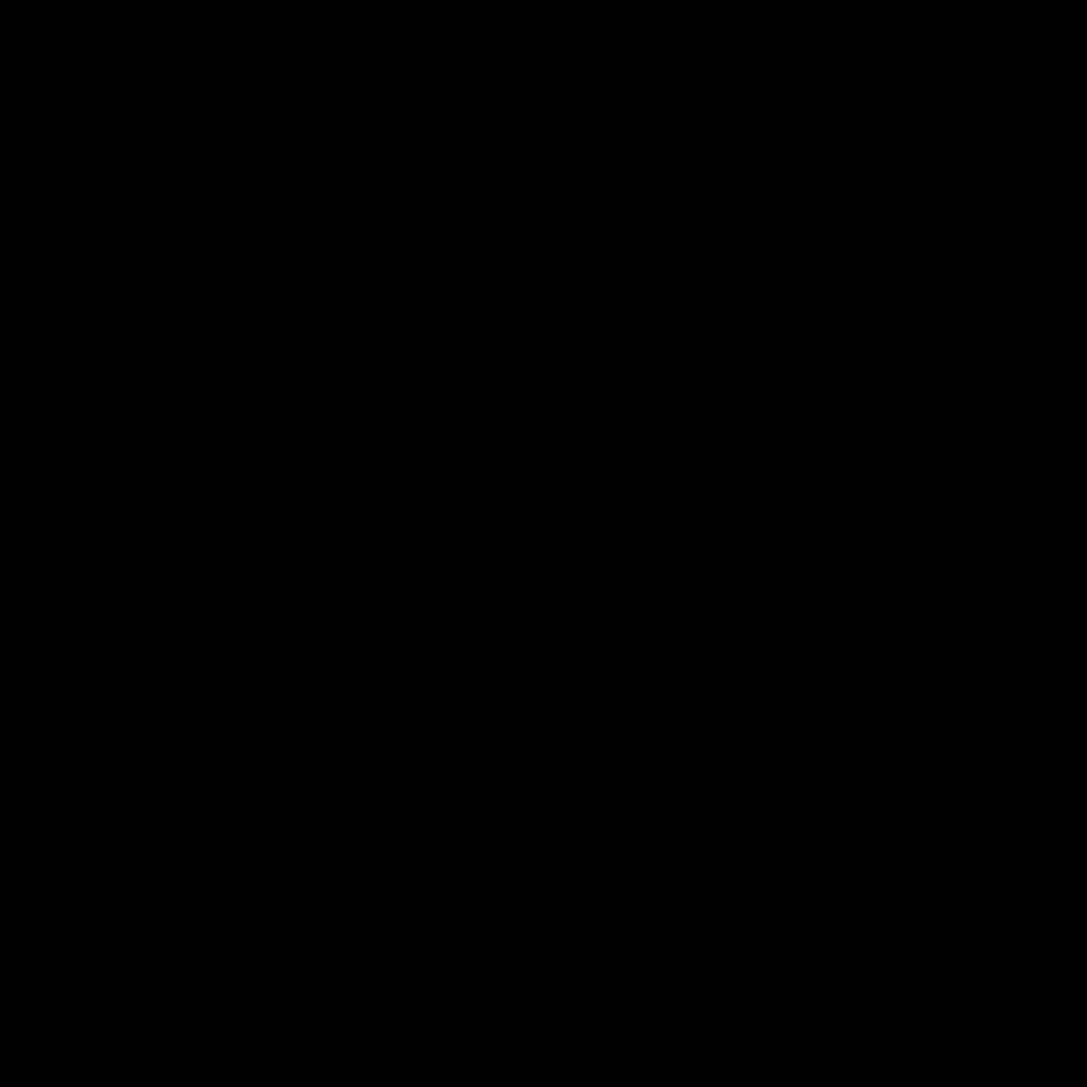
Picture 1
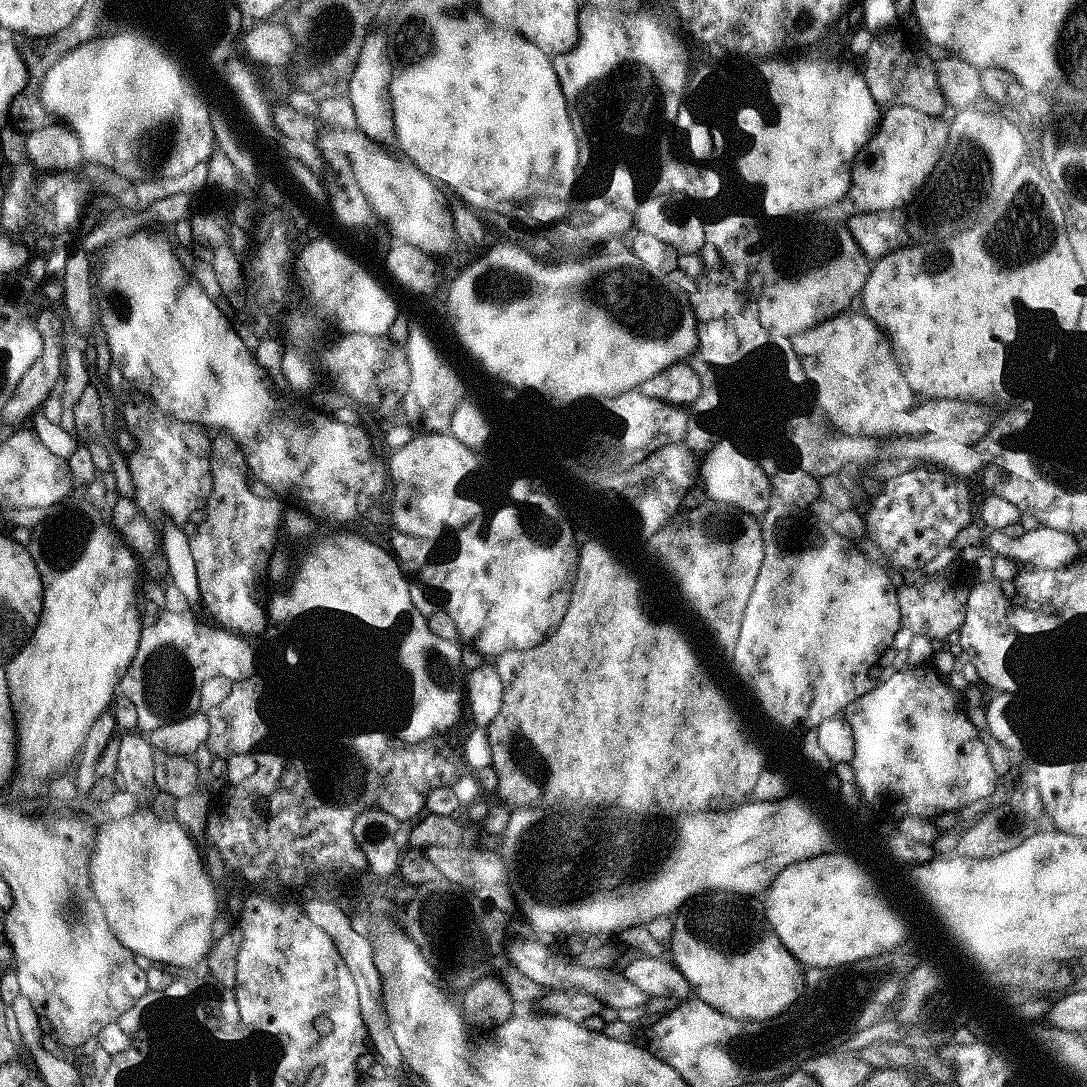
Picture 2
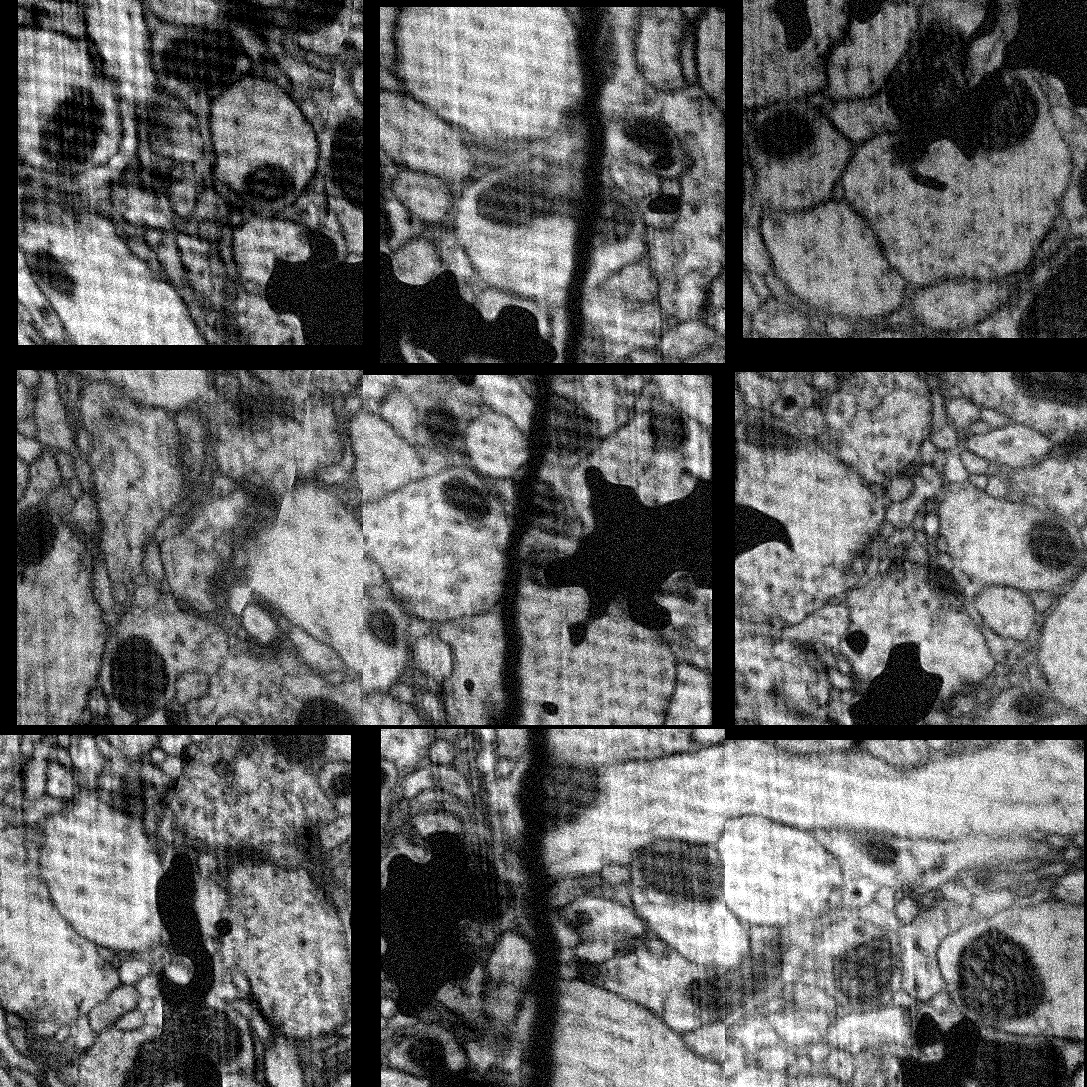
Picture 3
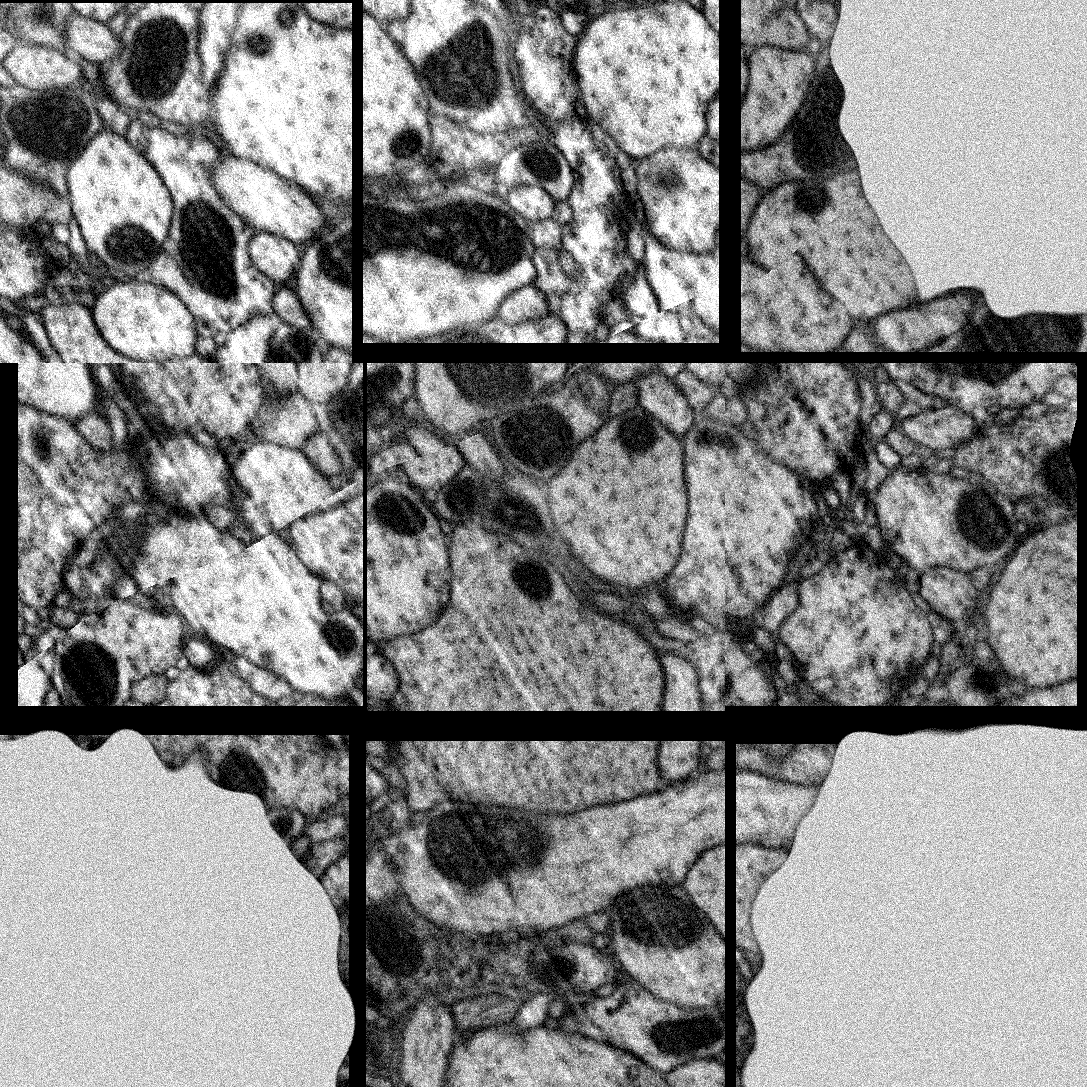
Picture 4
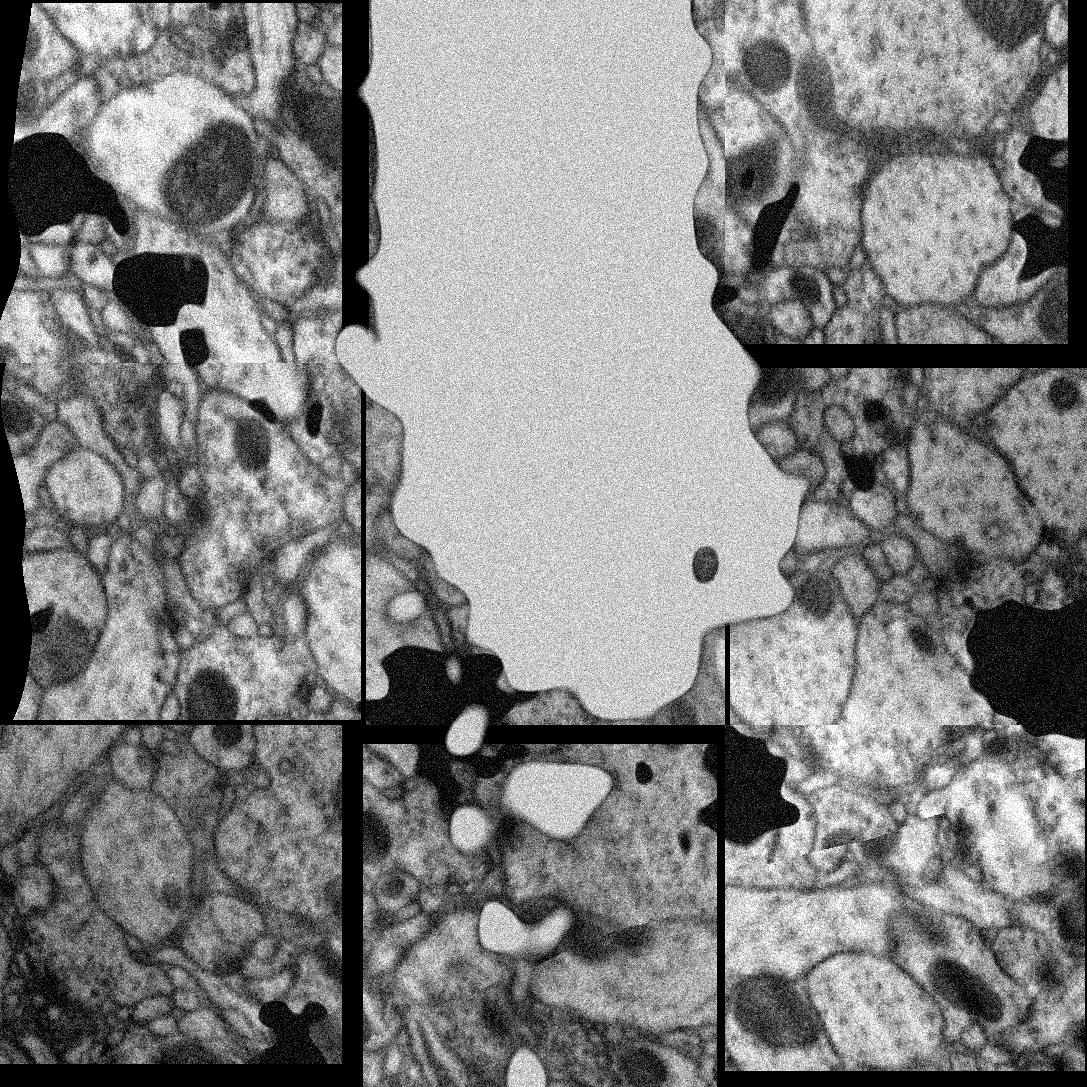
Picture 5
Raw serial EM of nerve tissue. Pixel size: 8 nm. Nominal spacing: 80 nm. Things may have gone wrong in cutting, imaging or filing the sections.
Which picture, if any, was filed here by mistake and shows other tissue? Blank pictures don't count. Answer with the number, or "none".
none

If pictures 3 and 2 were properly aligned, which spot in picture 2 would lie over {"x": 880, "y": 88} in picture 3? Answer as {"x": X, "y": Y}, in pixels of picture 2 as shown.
{"x": 904, "y": 202}

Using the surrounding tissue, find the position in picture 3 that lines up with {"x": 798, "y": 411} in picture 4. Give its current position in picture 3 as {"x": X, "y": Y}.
{"x": 866, "y": 422}

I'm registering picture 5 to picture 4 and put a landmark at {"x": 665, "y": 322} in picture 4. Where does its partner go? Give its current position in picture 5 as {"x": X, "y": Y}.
{"x": 884, "y": 502}

